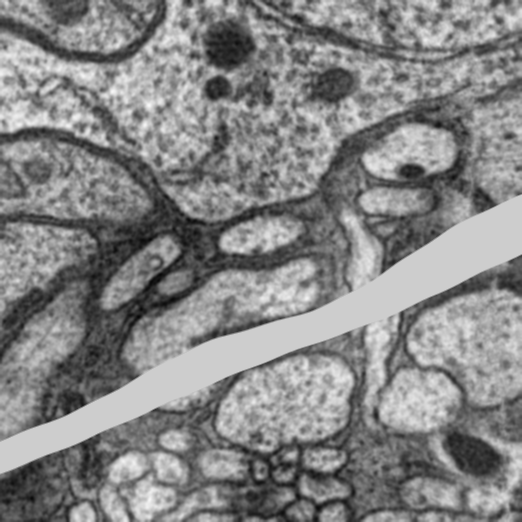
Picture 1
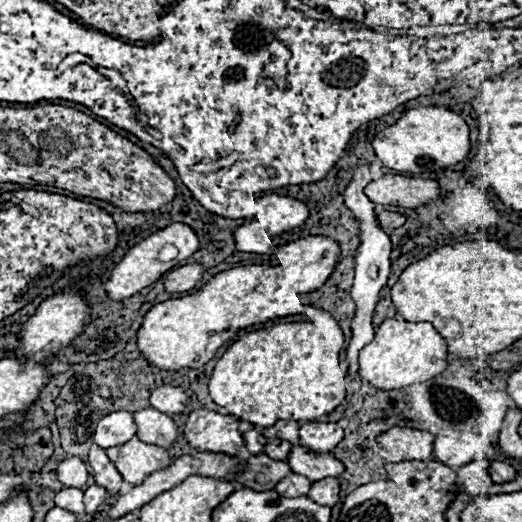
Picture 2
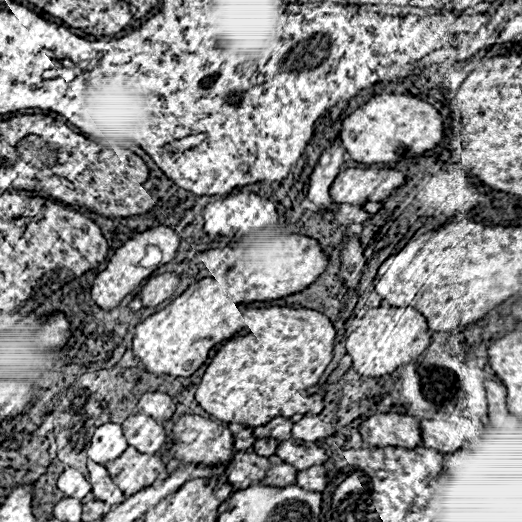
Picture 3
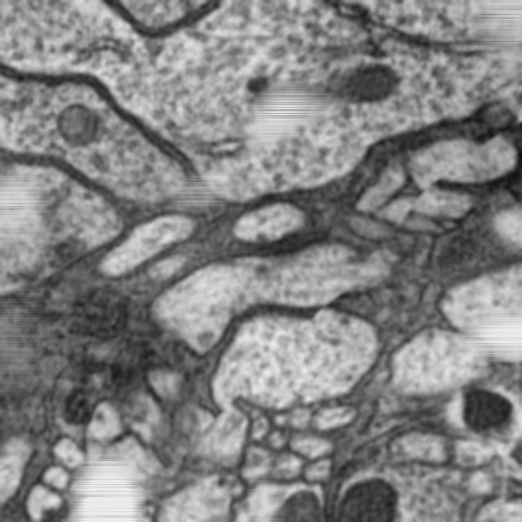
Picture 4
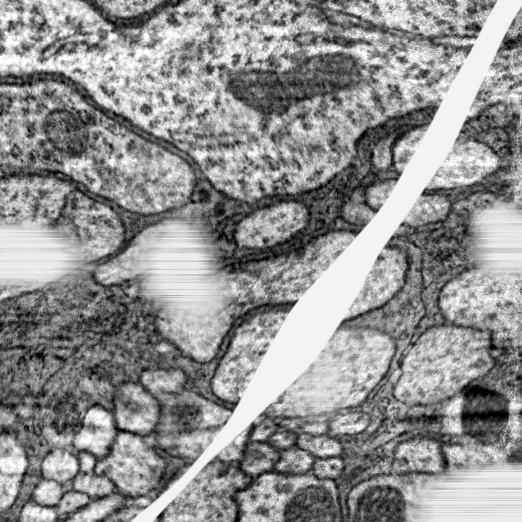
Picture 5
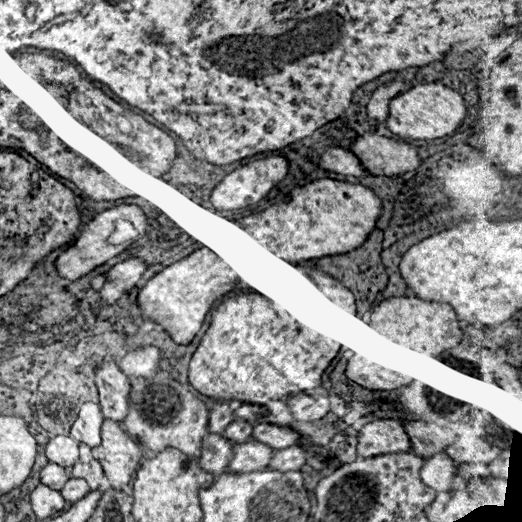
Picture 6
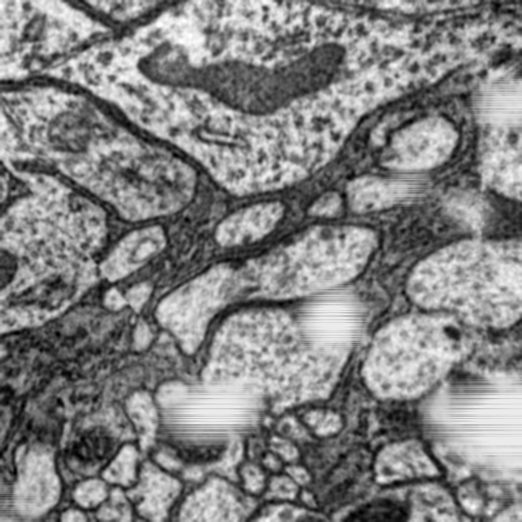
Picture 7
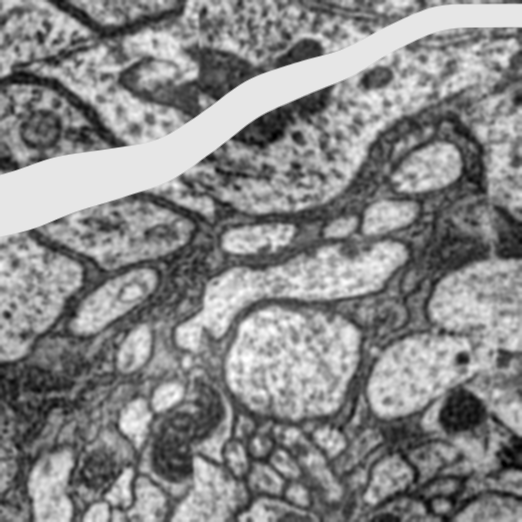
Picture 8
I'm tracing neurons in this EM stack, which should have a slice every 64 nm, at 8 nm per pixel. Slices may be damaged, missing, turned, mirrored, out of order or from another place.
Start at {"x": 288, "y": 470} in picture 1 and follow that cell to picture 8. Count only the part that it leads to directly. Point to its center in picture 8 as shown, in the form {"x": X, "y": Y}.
{"x": 260, "y": 448}

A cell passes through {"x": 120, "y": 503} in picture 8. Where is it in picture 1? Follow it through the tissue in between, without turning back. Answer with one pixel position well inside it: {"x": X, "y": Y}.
{"x": 129, "y": 465}

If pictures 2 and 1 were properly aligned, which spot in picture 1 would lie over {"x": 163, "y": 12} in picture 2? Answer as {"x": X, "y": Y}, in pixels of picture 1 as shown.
{"x": 143, "y": 36}

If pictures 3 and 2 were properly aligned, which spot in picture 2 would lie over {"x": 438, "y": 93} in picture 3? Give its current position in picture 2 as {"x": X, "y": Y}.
{"x": 469, "y": 107}

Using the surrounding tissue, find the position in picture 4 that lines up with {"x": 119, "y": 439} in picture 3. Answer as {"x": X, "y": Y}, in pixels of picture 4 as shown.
{"x": 122, "y": 419}

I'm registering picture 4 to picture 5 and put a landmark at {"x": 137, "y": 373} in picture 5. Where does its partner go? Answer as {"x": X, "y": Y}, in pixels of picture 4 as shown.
{"x": 141, "y": 369}

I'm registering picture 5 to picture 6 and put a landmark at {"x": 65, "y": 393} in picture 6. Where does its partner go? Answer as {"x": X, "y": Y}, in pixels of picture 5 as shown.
{"x": 73, "y": 399}

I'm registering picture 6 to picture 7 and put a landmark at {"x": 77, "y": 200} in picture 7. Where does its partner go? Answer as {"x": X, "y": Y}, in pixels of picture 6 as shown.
{"x": 39, "y": 178}

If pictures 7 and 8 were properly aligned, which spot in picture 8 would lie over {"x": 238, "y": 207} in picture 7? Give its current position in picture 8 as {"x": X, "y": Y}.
{"x": 246, "y": 223}

